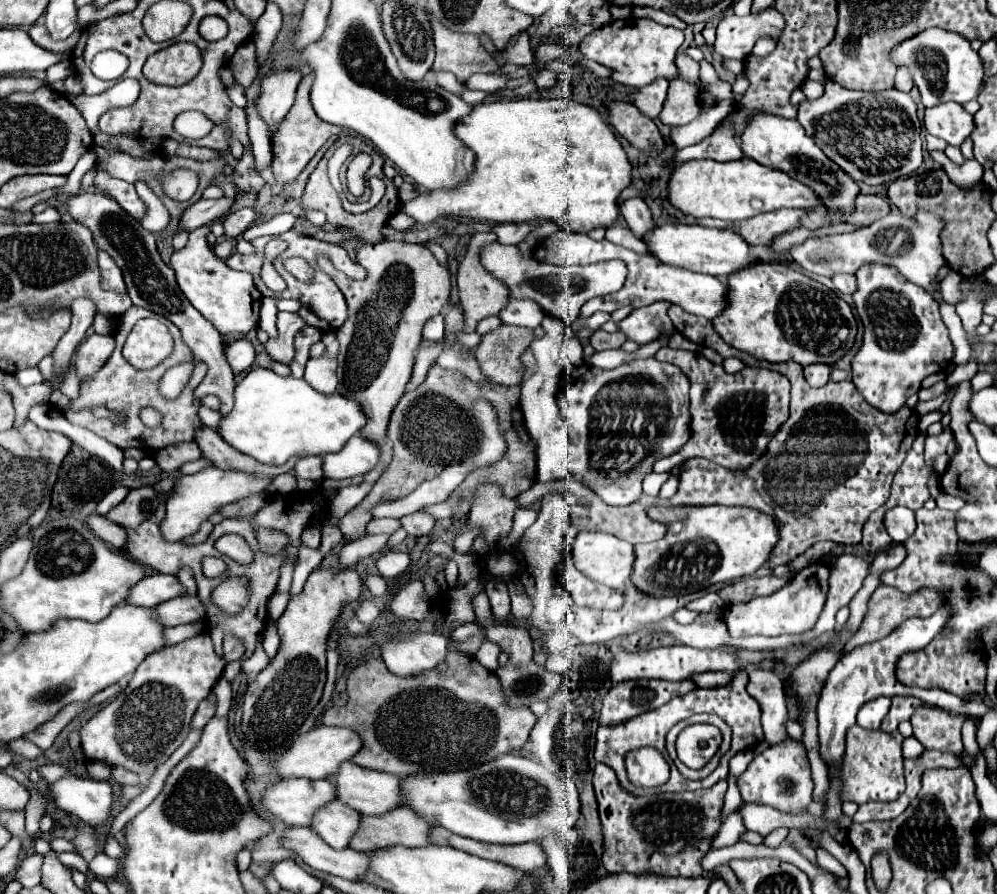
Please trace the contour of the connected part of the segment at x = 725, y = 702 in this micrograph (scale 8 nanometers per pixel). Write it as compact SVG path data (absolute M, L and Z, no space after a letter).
M735 673L733 675L733 681L727 685L727 687L719 687L719 689L695 689L687 695L681 695L681 697L673 697L673 701L669 701L667 705L663 705L661 709L655 709L655 711L649 711L649 713L643 713L641 717L633 717L633 721L623 721L621 725L599 725L597 729L597 743L595 743L595 759L609 765L615 773L617 773L617 779L619 783L629 789L629 793L635 793L639 795L637 789L633 789L631 781L625 779L625 755L635 751L635 749L641 749L641 747L655 747L661 755L665 755L667 759L667 751L665 751L665 735L669 733L669 729L687 719L689 715L693 713L715 713L719 715L732 731L731 749L725 753L717 765L717 769L705 777L705 783L693 783L693 781L687 781L677 769L675 765L669 761L669 767L671 767L671 775L669 775L669 781L665 783L665 791L695 791L695 789L703 789L703 787L711 787L715 785L717 781L721 779L727 779L729 773L729 761L737 755L739 751L747 749L747 747L753 747L757 745L757 741L763 741L763 735L761 735L761 723L759 723L759 705L757 701L745 691L745 685L747 685L747 675L745 673Z

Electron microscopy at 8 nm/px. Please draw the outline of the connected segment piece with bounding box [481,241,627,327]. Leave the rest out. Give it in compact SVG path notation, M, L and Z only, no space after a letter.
M497 241L485 243L481 249L481 265L493 275L499 277L501 283L507 285L511 299L529 299L535 301L547 315L559 317L571 327L579 315L585 301L615 293L623 287L627 277L627 267L623 261L603 261L593 263L585 267L559 267L549 263L539 263L533 257L527 257L521 253L519 247L513 245L501 245Z

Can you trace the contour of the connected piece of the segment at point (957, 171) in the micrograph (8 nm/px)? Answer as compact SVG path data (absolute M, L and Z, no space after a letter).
M935 151L935 153L931 153L933 155L933 159L935 161L939 161L941 163L941 167L945 169L945 173L949 175L949 179L957 185L957 187L961 187L961 189L975 189L979 183L981 183L981 165L973 159L973 161L965 161L963 165L955 165L951 159L947 159L947 155L945 153L939 153L939 151Z

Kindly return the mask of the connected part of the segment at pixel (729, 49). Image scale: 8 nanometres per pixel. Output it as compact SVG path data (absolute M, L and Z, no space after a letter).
M773 7L745 17L727 13L717 25L717 41L713 47L725 59L743 61L761 37L781 37L781 29L785 29L785 19Z

